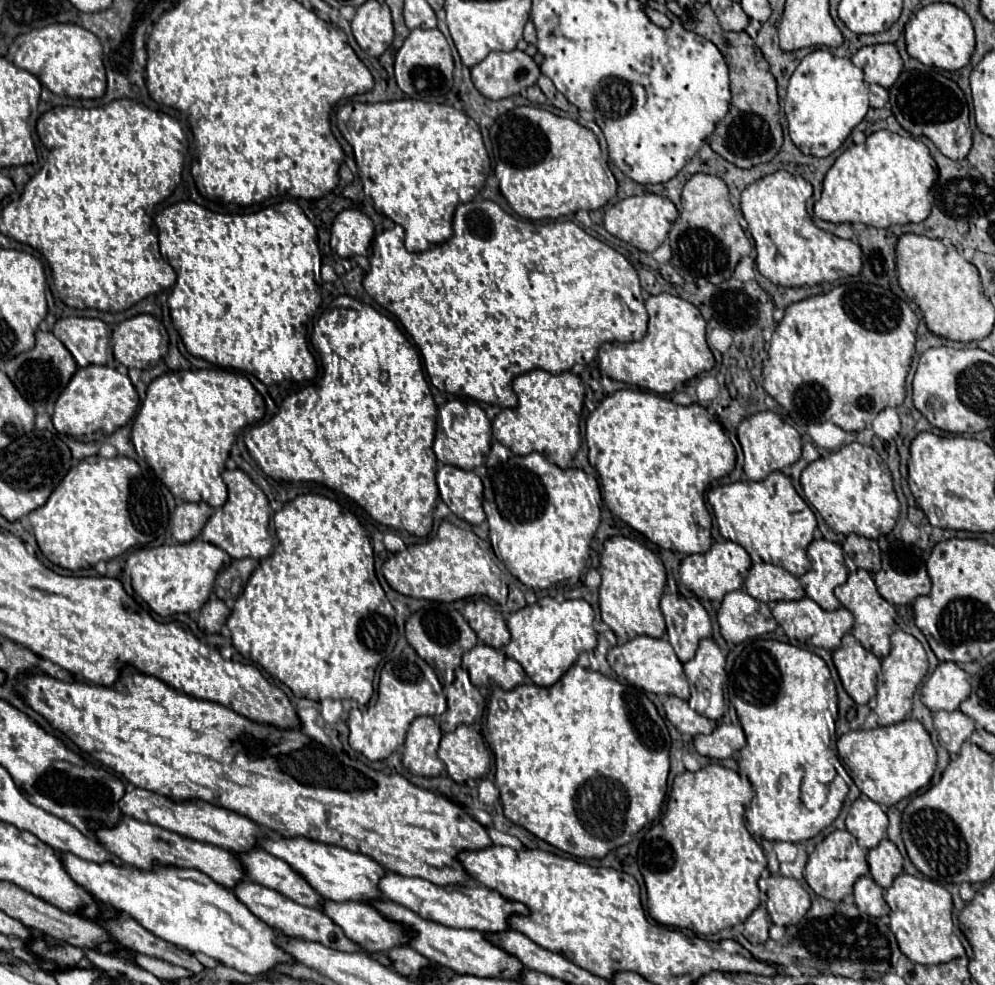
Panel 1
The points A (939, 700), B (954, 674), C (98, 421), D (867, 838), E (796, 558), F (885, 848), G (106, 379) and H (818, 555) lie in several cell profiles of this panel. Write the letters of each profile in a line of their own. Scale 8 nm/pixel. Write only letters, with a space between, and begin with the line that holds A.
A B
C G
D
E
F
H

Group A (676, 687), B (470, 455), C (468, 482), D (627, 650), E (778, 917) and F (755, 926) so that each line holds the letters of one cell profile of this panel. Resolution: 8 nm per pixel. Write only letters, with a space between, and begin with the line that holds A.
A D
B
C
E
F

